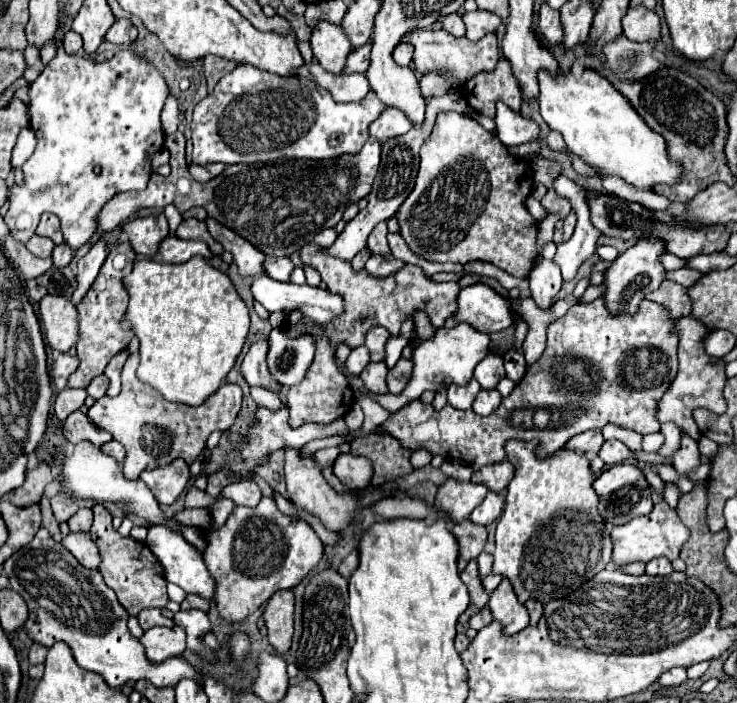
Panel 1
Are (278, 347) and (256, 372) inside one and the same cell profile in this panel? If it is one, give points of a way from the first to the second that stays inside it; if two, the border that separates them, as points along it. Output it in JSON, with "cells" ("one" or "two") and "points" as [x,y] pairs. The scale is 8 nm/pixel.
{"cells":"two","points":[[267,340],[269,349],[266,357],[266,367],[269,369],[273,380],[276,380],[286,389]]}

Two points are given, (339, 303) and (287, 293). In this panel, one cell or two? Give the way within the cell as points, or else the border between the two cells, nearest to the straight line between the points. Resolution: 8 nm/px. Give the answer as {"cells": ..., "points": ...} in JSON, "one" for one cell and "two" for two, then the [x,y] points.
{"cells":"one","points":[[313,301]]}

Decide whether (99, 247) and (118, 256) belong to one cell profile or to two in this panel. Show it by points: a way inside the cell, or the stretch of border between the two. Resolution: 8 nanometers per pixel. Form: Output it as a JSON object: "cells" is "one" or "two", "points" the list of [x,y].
{"cells":"two","points":[[77,307],[85,299],[87,292],[97,279],[101,266],[107,257],[109,247]]}

